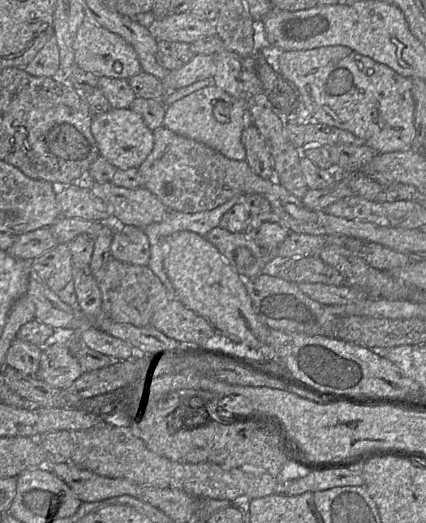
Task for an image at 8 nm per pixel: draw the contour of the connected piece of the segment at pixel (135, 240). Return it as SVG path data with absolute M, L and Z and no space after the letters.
M131 225L116 226L110 251L112 258L121 262L148 266L150 244L142 228Z

